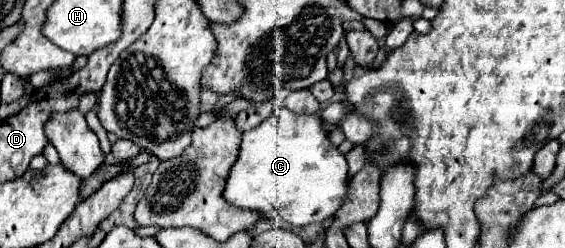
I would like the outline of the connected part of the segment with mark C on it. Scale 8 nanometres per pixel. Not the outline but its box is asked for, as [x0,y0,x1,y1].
[223,107,349,225]

